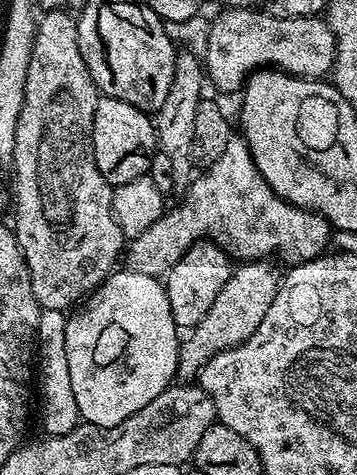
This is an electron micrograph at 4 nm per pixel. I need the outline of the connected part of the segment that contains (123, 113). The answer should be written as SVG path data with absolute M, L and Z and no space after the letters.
M101 97L98 98L95 105L89 143L93 146L93 156L99 173L103 173L103 177L109 186L115 188L127 181L135 181L148 176L149 166L155 154L155 123L146 112L141 111L135 105L127 105L127 101Z

